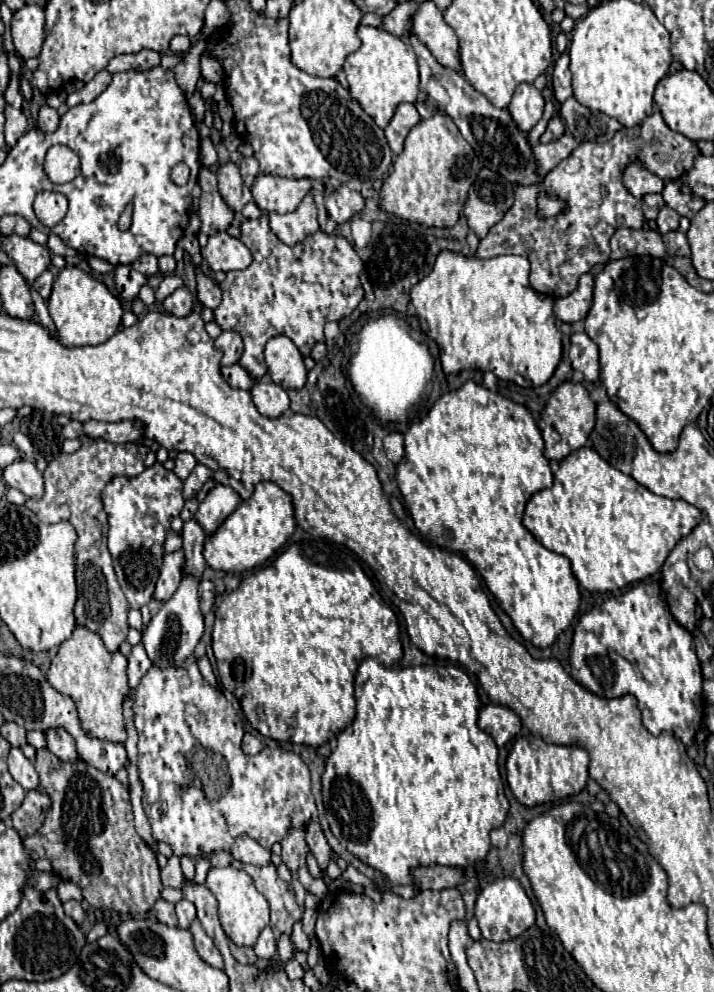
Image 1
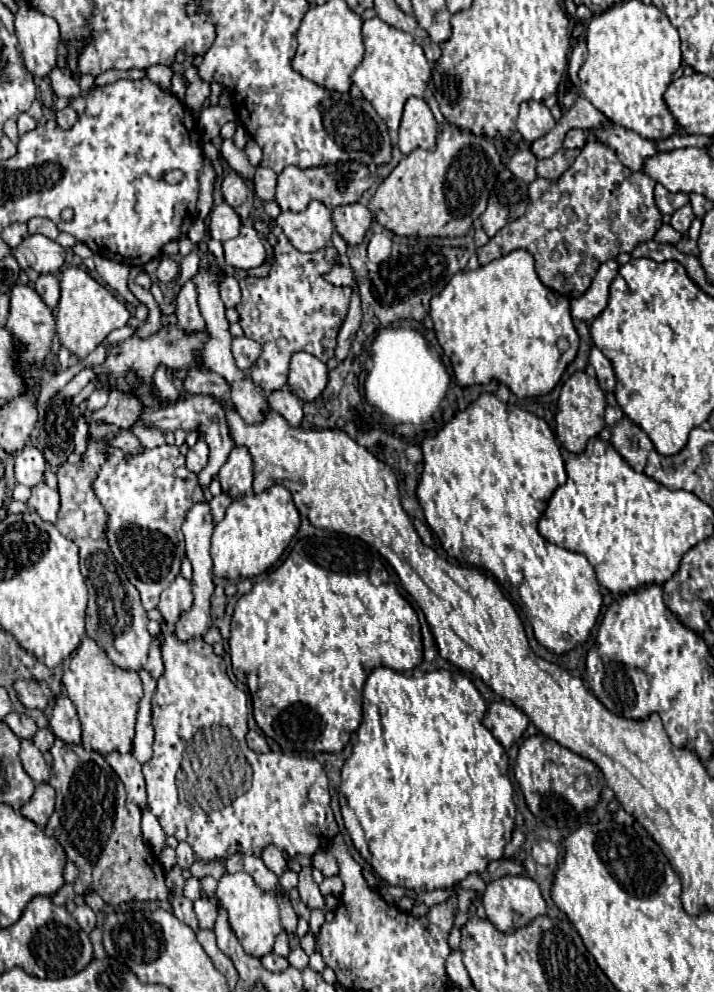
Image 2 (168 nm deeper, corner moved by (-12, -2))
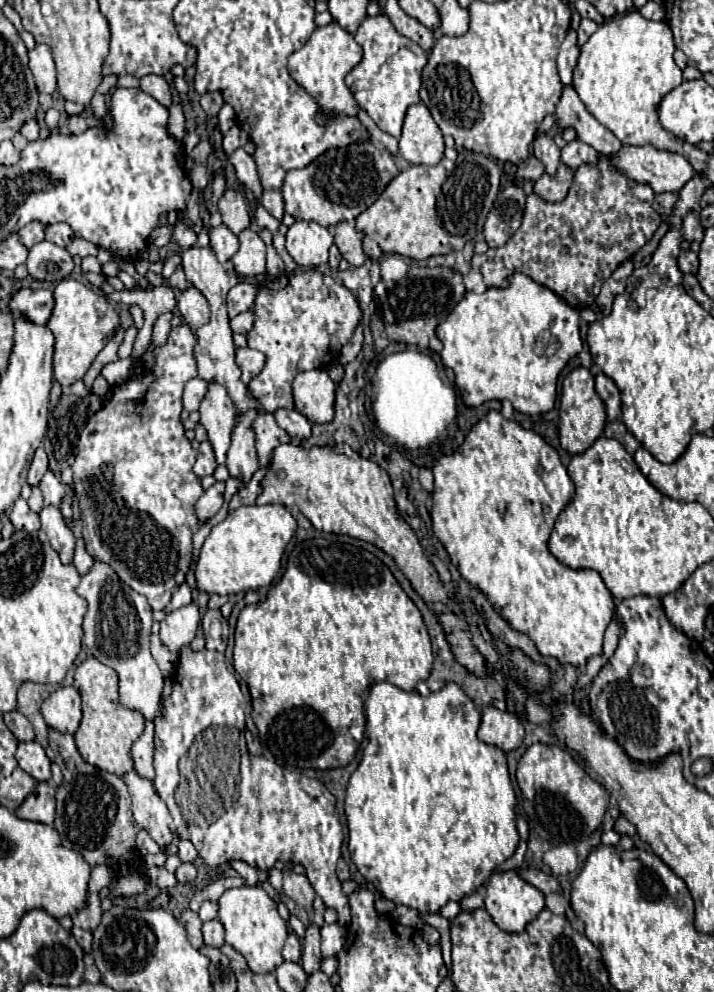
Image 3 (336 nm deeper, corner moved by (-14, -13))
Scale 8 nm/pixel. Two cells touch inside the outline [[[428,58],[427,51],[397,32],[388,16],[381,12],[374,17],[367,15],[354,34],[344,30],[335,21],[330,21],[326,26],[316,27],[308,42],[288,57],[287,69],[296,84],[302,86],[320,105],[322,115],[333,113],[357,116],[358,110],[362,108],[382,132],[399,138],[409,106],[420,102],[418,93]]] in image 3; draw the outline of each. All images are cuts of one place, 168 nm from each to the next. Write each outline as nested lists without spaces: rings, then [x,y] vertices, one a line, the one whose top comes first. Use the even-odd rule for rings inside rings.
[[[381,12],[377,16],[366,16],[353,34],[363,48],[362,60],[346,75],[346,86],[353,94],[360,108],[376,122],[376,126],[386,134],[399,138],[403,120],[409,106],[419,104],[422,72],[429,53],[396,31],[388,16]]]
[[[330,21],[326,26],[316,27],[314,33],[300,50],[288,57],[287,69],[291,78],[302,86],[314,101],[320,105],[321,114],[340,114],[357,116],[360,106],[346,86],[345,78],[362,60],[363,48],[356,42],[353,34]]]

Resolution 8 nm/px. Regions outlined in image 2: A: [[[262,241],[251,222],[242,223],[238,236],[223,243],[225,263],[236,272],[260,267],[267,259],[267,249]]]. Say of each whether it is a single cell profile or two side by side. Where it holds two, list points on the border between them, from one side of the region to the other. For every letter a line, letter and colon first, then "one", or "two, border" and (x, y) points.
A: one

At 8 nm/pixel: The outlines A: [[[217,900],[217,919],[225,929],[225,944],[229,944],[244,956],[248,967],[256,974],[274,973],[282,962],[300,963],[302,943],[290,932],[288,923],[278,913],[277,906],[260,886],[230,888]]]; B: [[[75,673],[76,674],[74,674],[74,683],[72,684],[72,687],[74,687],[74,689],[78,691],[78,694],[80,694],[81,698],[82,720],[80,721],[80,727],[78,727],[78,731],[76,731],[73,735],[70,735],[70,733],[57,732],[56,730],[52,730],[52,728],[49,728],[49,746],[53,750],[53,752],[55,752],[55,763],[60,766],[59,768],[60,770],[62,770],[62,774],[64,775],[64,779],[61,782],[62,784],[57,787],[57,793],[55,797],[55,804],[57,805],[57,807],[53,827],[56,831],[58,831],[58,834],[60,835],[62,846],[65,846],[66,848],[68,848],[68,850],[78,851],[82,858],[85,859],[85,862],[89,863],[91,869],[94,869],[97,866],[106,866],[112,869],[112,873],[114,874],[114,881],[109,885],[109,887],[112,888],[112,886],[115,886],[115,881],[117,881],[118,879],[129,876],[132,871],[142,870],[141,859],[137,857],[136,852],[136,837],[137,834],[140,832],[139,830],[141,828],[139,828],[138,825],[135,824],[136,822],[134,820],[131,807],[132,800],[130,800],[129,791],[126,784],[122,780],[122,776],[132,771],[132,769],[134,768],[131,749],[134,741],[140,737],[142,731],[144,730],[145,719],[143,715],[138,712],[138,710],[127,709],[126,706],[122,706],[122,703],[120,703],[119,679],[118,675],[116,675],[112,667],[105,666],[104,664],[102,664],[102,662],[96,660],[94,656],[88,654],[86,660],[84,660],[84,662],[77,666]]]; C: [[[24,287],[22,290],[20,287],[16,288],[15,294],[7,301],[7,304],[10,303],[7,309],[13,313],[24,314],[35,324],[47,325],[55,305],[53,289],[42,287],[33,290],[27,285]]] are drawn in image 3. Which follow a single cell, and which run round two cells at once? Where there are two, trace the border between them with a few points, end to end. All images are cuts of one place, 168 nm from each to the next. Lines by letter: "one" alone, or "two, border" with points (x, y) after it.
A: two, border (290, 932), (282, 946), (281, 956), (285, 960)
B: two, border (73, 735), (77, 751), (89, 763), (121, 777)
C: one

